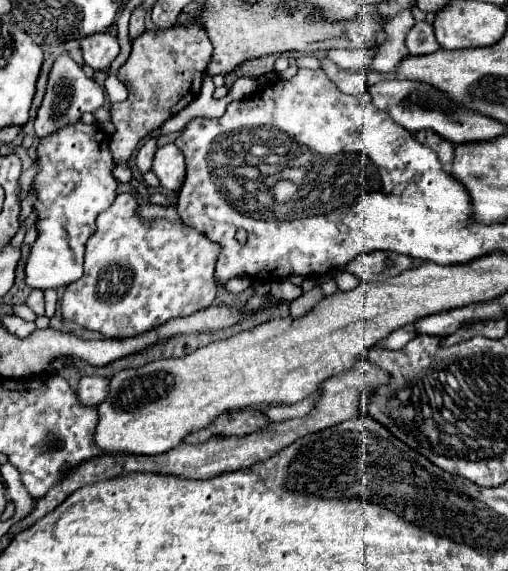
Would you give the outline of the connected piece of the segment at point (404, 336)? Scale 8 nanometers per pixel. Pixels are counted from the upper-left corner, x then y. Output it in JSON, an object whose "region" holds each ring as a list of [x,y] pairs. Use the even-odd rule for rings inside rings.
{"region":[[[412,325],[408,327],[402,327],[402,329],[396,329],[396,331],[392,331],[386,339],[382,339],[378,345],[380,347],[386,347],[386,349],[402,349],[410,339],[414,337],[414,329],[412,329]]]}

